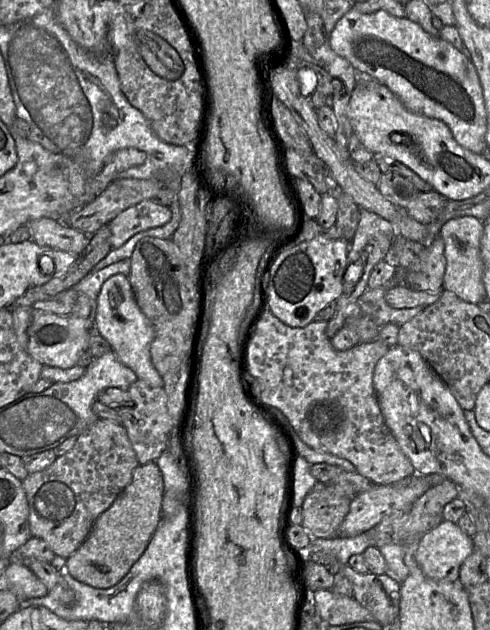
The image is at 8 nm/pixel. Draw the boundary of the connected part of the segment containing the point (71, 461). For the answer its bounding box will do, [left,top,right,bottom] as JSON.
[22,420,139,560]

